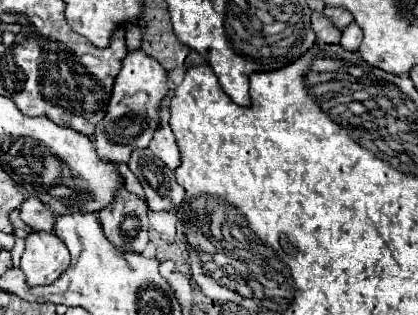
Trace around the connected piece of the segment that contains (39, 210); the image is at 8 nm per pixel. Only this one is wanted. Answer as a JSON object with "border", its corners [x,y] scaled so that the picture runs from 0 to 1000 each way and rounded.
{"border":[[[67,622],[62,641],[48,660],[48,692],[72,717],[77,730],[105,730],[105,737],[129,737],[129,679],[91,635]]]}

